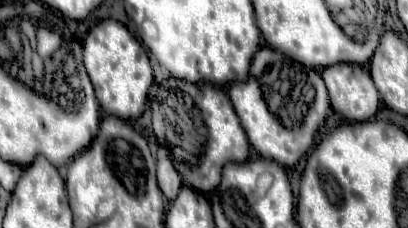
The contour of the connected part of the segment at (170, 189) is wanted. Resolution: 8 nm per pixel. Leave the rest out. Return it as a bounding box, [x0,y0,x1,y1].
[158,155,182,201]

